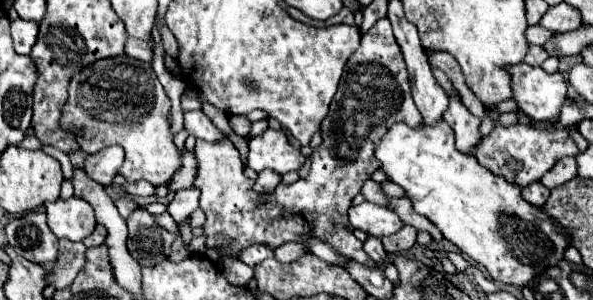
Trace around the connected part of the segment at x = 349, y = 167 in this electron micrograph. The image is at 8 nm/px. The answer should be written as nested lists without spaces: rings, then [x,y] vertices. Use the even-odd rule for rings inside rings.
[[[379,19],[367,35],[361,37],[361,45],[359,49],[353,53],[351,61],[347,61],[343,77],[339,81],[339,89],[335,93],[335,101],[351,101],[351,127],[349,127],[349,119],[343,119],[339,115],[339,111],[331,111],[323,123],[321,123],[321,135],[323,135],[323,143],[313,149],[311,153],[311,169],[309,175],[305,179],[299,179],[293,185],[279,185],[273,193],[255,193],[253,185],[255,181],[247,179],[243,173],[243,161],[239,157],[239,151],[233,147],[233,143],[223,137],[217,145],[207,143],[207,141],[197,141],[195,145],[195,155],[199,161],[197,167],[197,179],[193,183],[193,187],[197,187],[201,191],[201,199],[199,199],[199,207],[205,213],[205,223],[203,223],[203,235],[207,237],[205,245],[219,249],[221,253],[225,253],[227,257],[239,257],[239,253],[245,247],[251,245],[267,245],[271,249],[277,249],[283,243],[295,241],[301,243],[305,253],[311,253],[309,245],[305,239],[301,239],[303,235],[315,237],[327,245],[331,245],[331,249],[335,249],[343,259],[347,261],[355,261],[367,267],[375,267],[377,263],[371,261],[371,257],[363,251],[363,243],[347,229],[349,221],[347,221],[347,209],[351,207],[353,197],[361,191],[363,183],[379,169],[379,161],[375,161],[375,147],[377,143],[383,139],[383,135],[387,133],[387,129],[393,123],[407,123],[411,127],[419,127],[423,125],[423,117],[419,113],[419,109],[413,103],[411,97],[411,85],[409,85],[409,73],[401,55],[401,49],[393,37],[391,31],[391,23],[385,19]],[[285,217],[299,217],[299,223],[285,223]]]

